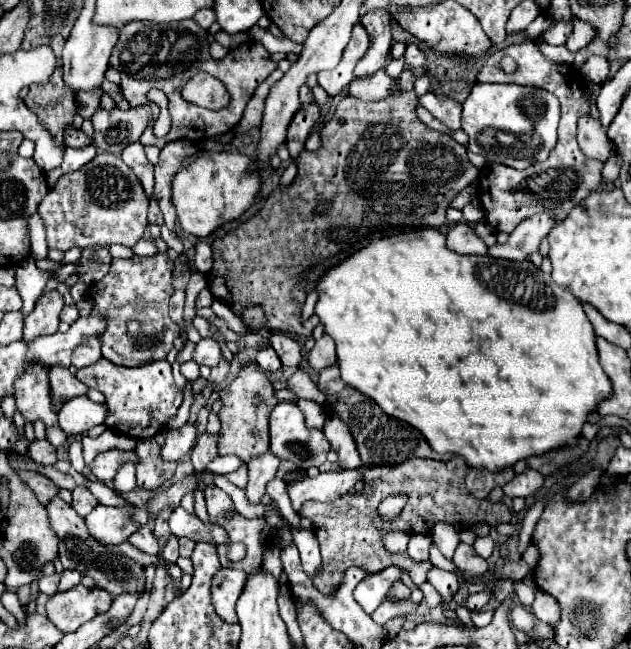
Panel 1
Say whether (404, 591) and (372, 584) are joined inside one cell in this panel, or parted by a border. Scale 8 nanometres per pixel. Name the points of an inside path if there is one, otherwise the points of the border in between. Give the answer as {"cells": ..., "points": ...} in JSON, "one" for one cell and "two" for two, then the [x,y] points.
{"cells":"two","points":[[385,599],[389,587],[397,579],[401,578]]}

